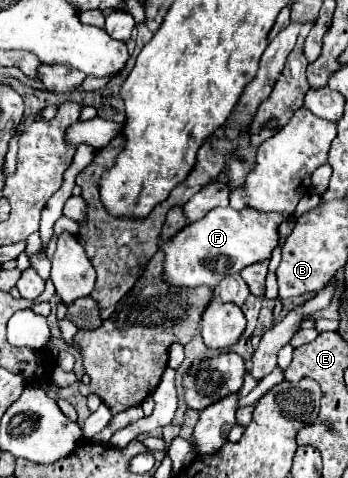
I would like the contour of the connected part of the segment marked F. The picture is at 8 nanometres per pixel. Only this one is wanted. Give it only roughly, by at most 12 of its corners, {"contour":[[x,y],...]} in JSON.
{"contour":[[216,207],[160,249],[170,285],[270,259],[288,213]]}

